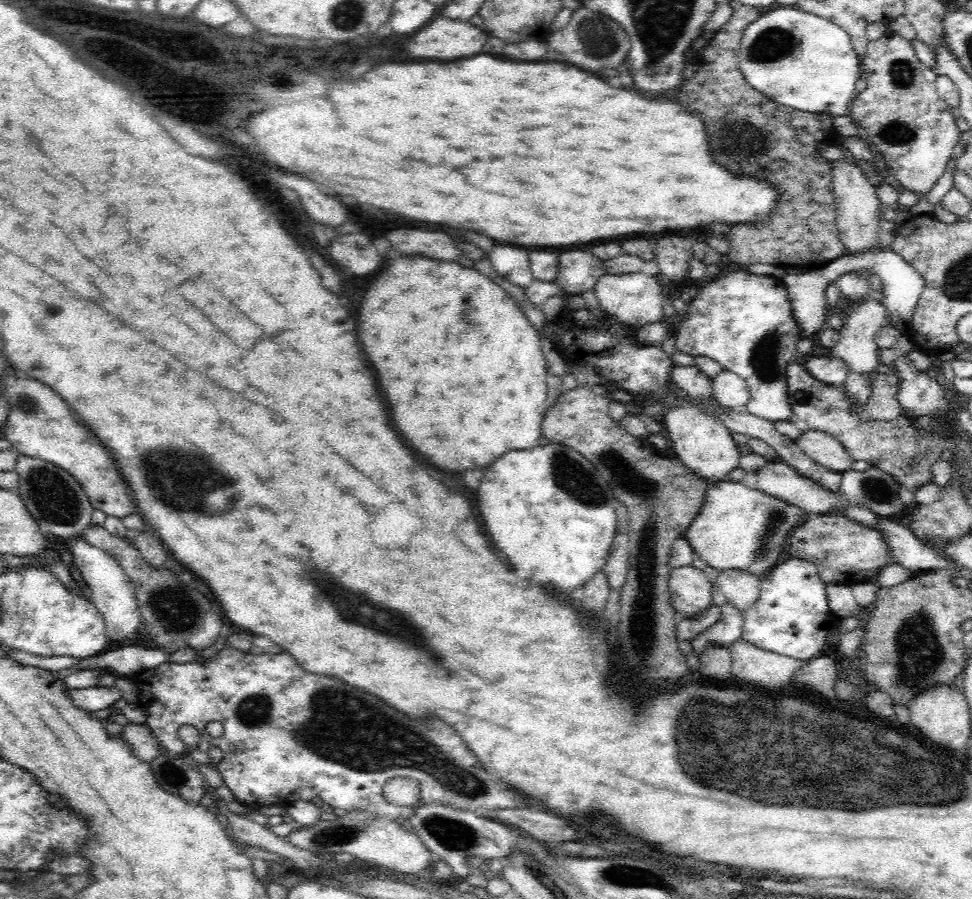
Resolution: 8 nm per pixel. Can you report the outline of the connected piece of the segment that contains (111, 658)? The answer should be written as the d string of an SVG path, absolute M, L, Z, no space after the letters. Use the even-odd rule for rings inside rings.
M128 645L115 650L105 650L93 657L81 659L81 661L70 668L52 671L54 678L65 679L74 672L92 668L110 668L111 672L134 678L141 671L169 661L171 653L160 649L146 649L140 646Z

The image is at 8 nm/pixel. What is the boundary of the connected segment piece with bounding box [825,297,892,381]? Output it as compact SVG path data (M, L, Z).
M873 298L856 300L854 304L844 307L844 326L840 331L840 342L832 349L825 351L827 356L840 357L850 372L854 372L872 381L875 379L881 363L879 362L879 348L876 345L875 337L883 327L892 325L892 319L888 316L886 307Z

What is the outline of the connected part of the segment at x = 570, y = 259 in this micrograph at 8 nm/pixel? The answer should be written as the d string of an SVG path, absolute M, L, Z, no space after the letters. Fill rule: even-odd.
M588 248L558 252L559 263L555 283L564 297L583 294L594 288L597 280L604 275L606 260L600 260Z

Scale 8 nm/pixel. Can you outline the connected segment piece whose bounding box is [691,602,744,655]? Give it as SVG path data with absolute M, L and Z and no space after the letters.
M725 602L720 608L722 616L718 622L691 641L691 650L696 654L701 655L706 646L723 646L730 649L730 646L741 638L744 620L742 611L729 602Z

